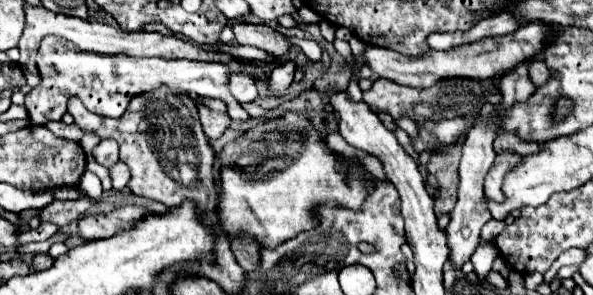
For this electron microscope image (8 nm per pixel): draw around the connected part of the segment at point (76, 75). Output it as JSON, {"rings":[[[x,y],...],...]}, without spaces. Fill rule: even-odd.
{"rings":[[[45,36],[41,42],[41,48],[37,52],[37,70],[41,74],[41,84],[35,86],[27,96],[25,96],[25,108],[31,116],[33,124],[45,124],[49,120],[61,120],[63,114],[67,112],[67,100],[77,96],[83,106],[95,114],[109,116],[109,118],[119,118],[125,114],[131,98],[139,94],[147,94],[155,88],[167,86],[173,90],[173,94],[187,94],[191,98],[201,96],[201,98],[219,98],[227,104],[231,120],[249,120],[251,116],[241,108],[241,104],[227,92],[227,74],[225,66],[217,66],[217,62],[195,62],[195,60],[163,60],[163,58],[129,58],[129,56],[105,56],[97,52],[85,52],[79,50],[73,42],[61,38],[61,36]]]}

